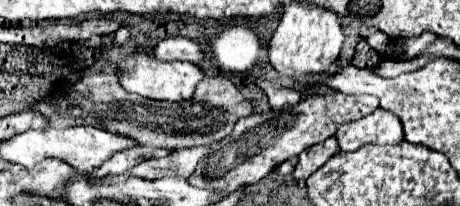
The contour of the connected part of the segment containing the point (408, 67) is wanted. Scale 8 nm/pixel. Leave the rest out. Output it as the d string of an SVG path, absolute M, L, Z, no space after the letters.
M417 57L417 59L411 59L411 61L393 61L393 59L385 59L379 63L377 67L377 73L381 77L397 77L401 73L409 73L409 71L415 71L419 67L423 67L425 63L429 63L429 59L433 57Z

